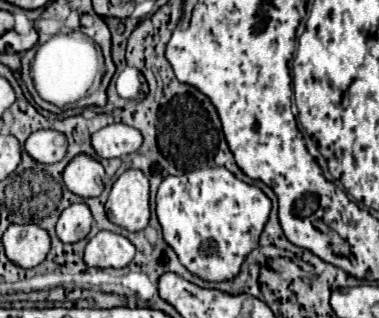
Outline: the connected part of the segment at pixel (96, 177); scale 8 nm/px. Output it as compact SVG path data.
M76 154L64 168L66 188L82 198L100 196L106 182L108 176L104 172L104 166L88 154Z

